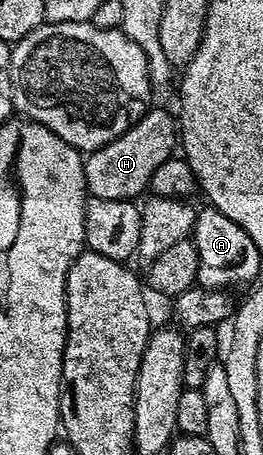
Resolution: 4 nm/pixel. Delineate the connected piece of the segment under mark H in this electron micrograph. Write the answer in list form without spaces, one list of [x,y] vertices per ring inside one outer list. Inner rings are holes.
[[[151,108],[118,138],[103,144],[103,148],[88,151],[85,158],[86,191],[92,197],[103,200],[140,199],[149,190],[149,181],[151,176],[155,176],[155,168],[159,168],[163,160],[174,157],[178,146],[178,119],[174,115],[172,118],[165,110]]]

